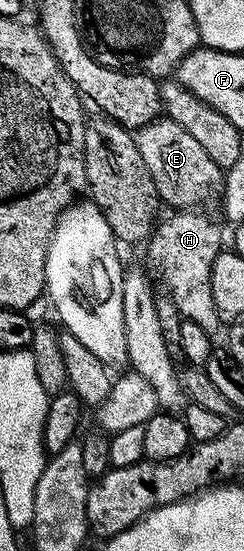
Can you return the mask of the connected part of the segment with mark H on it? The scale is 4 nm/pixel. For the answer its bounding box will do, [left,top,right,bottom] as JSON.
[146,210,224,334]

